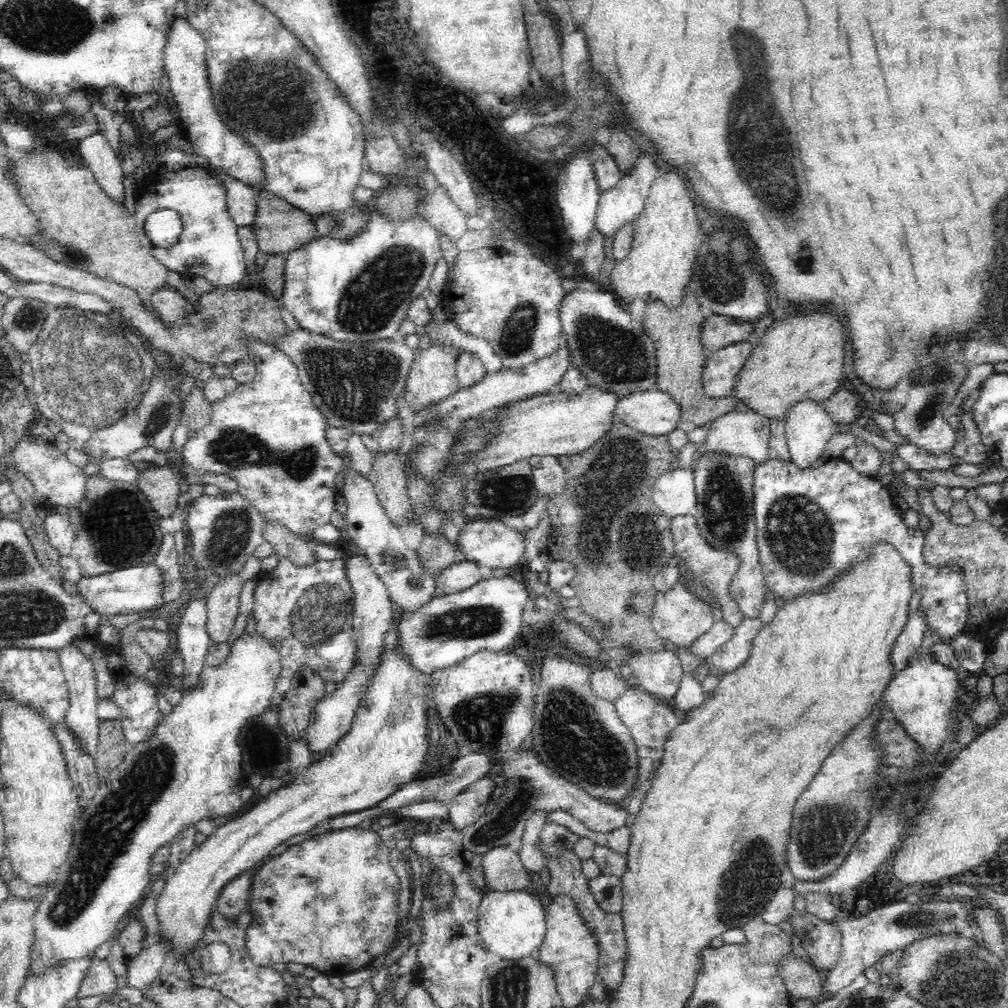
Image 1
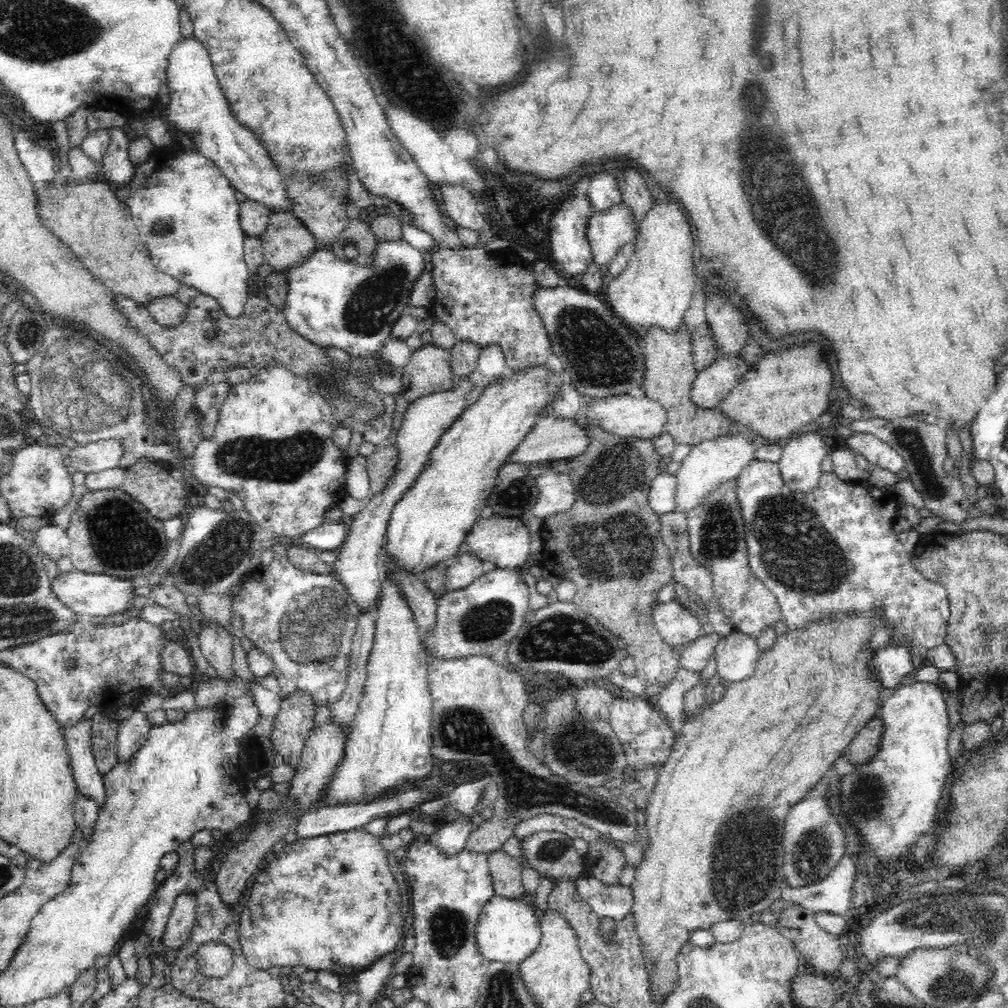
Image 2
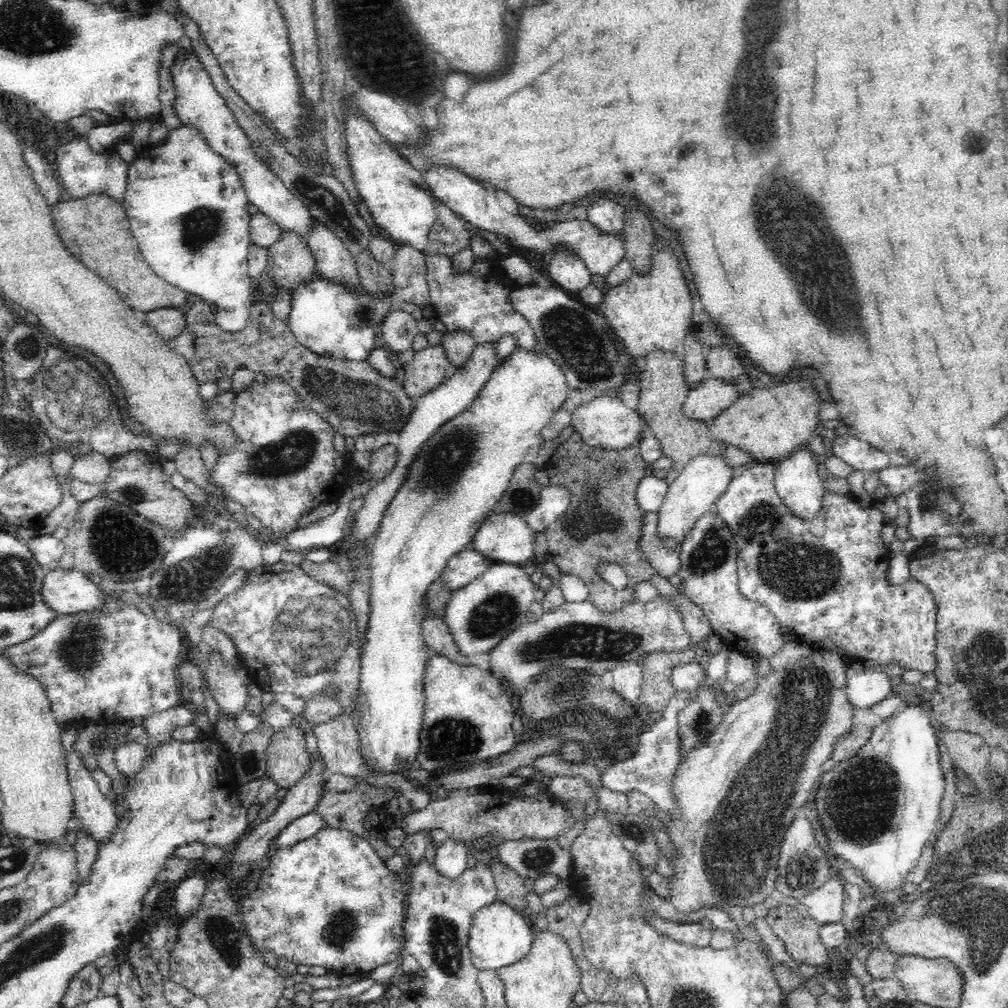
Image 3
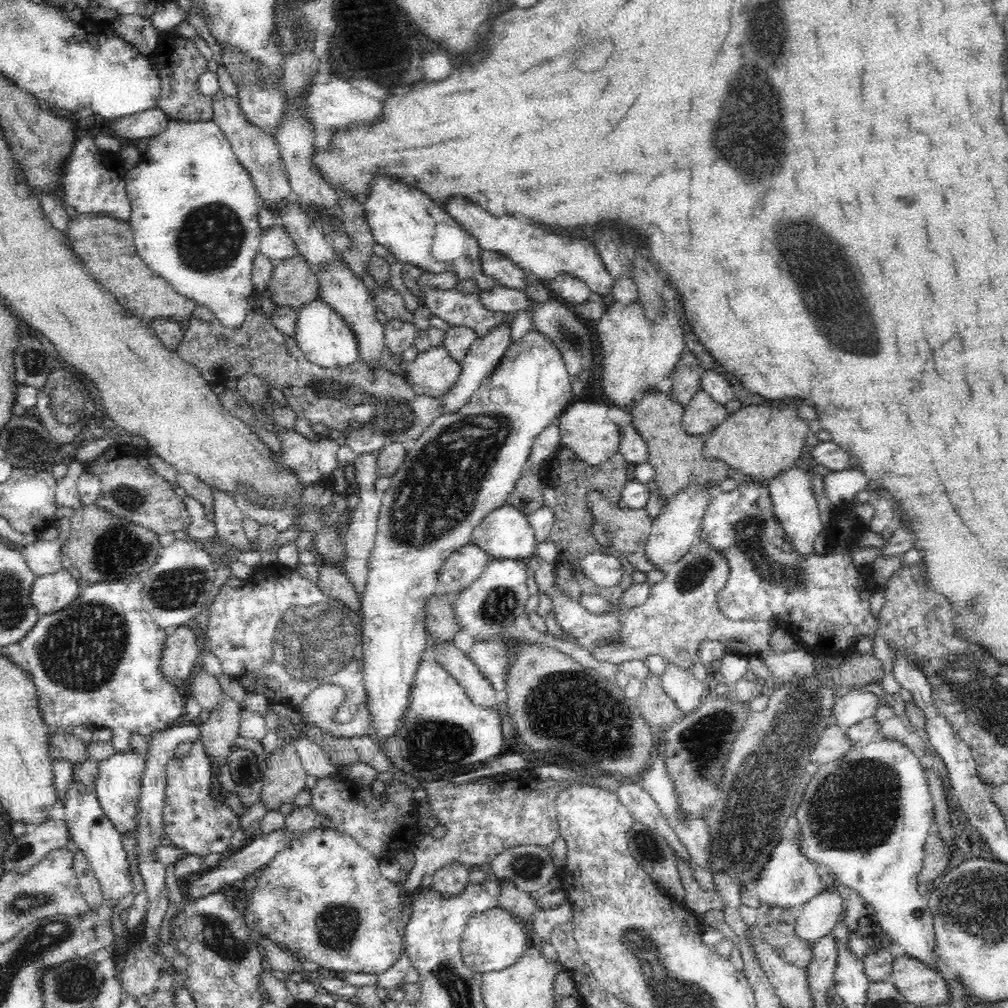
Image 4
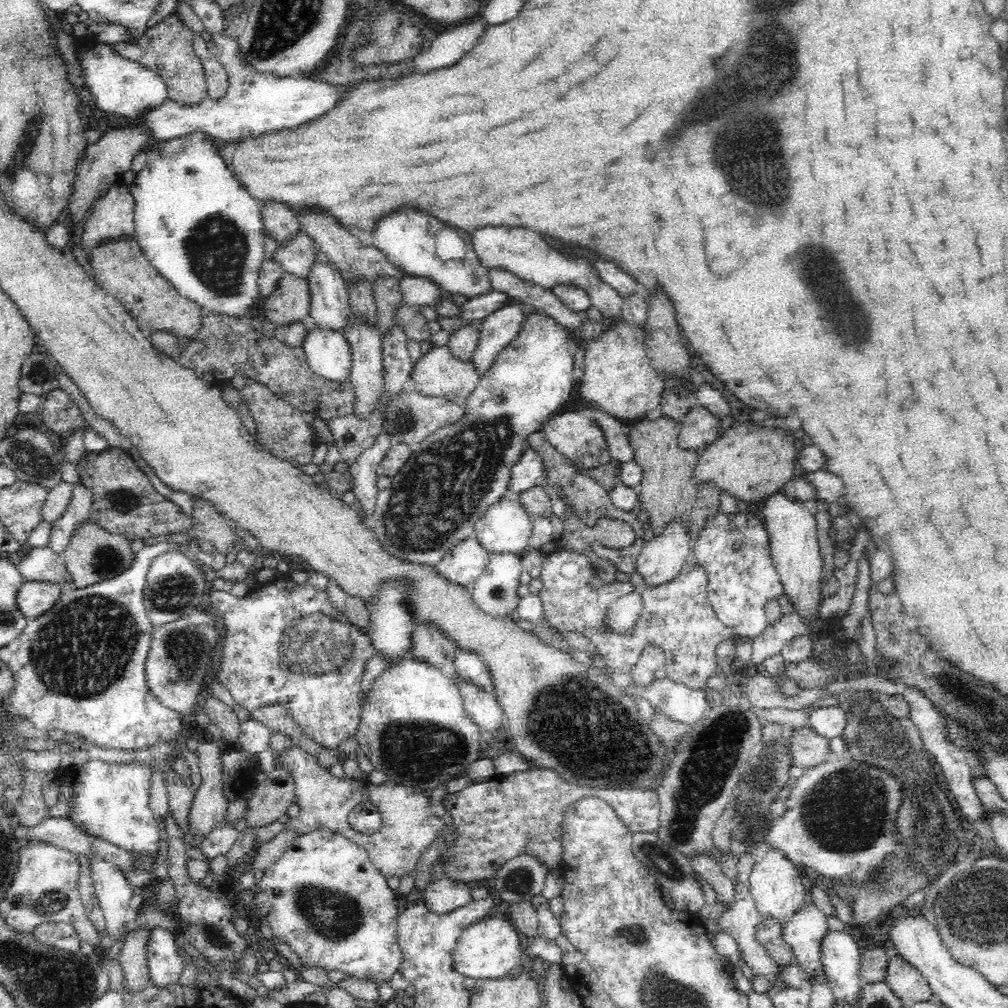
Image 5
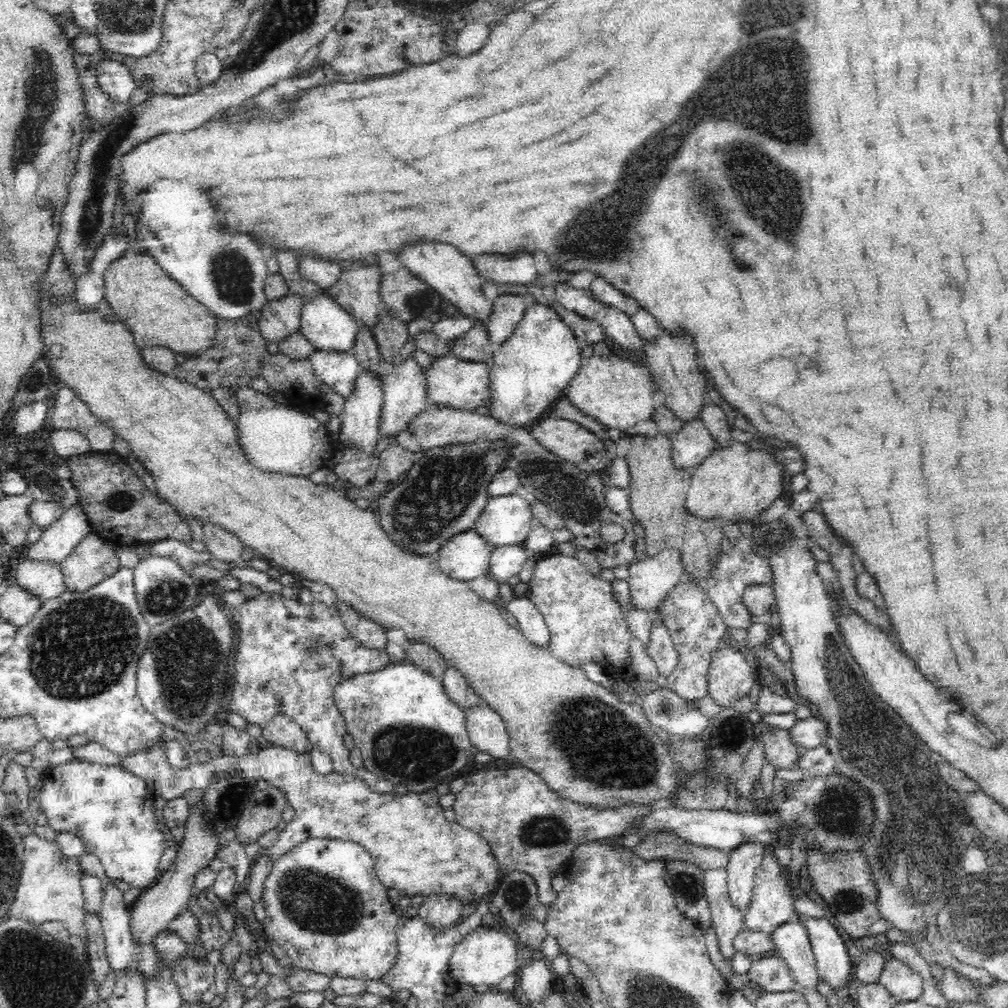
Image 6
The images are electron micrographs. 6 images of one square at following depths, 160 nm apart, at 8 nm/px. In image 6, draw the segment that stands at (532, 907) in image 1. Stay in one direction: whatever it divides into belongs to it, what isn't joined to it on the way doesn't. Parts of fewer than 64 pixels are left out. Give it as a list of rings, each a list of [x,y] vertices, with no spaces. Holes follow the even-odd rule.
[[[480,926],[469,932],[455,946],[452,956],[449,958],[450,975],[460,984],[466,983],[470,986],[496,986],[509,974],[518,968],[518,946],[506,932],[500,928]]]

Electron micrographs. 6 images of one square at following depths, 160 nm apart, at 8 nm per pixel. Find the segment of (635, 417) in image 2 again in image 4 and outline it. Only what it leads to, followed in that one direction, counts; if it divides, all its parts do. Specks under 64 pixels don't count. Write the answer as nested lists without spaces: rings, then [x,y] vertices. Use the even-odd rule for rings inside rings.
[[[575,399],[564,414],[558,417],[558,425],[560,425],[560,433],[562,433],[559,444],[572,448],[576,455],[589,465],[604,464],[605,460],[618,452],[620,440],[622,440],[620,426],[616,422],[612,422],[608,416],[610,408],[612,408],[611,402]]]

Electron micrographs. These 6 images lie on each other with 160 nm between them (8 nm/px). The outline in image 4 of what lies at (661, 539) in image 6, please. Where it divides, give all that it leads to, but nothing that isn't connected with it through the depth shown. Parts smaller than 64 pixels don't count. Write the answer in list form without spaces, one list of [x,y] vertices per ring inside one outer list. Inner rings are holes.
[[[674,369],[670,371],[662,382],[658,383],[658,389],[644,392],[640,399],[636,400],[628,411],[633,416],[632,426],[644,437],[648,445],[648,463],[656,469],[653,480],[657,486],[662,504],[667,501],[678,489],[681,489],[688,481],[714,481],[719,484],[727,477],[728,463],[722,459],[712,459],[703,454],[705,435],[700,433],[688,433],[682,424],[684,404],[673,396]]]

